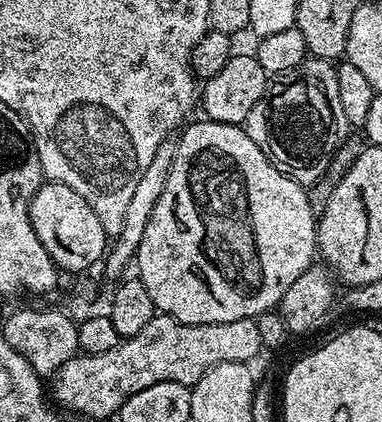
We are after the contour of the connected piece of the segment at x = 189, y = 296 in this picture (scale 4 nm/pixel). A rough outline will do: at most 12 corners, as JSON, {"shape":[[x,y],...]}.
{"shape":[[199,119],[138,247],[185,324],[257,318],[316,260],[307,189]]}

